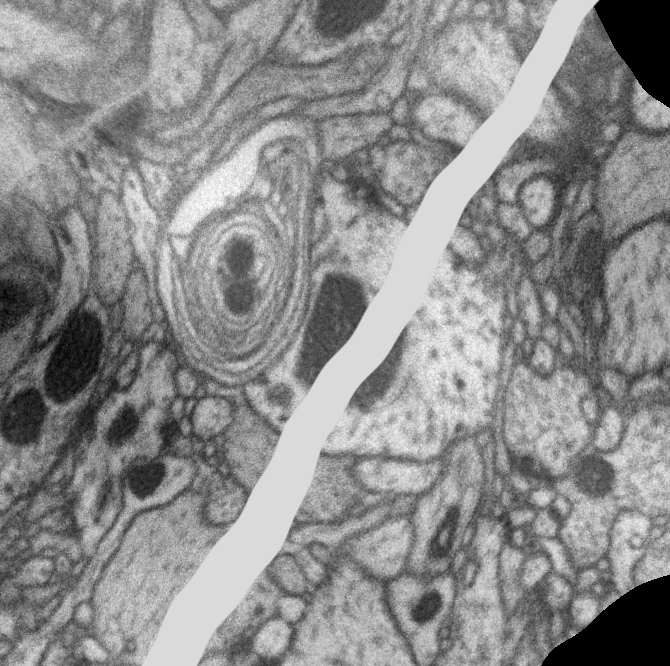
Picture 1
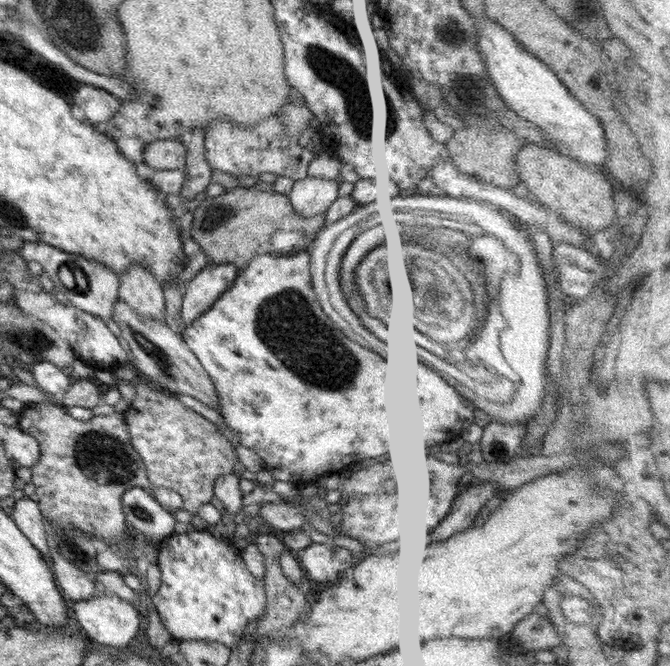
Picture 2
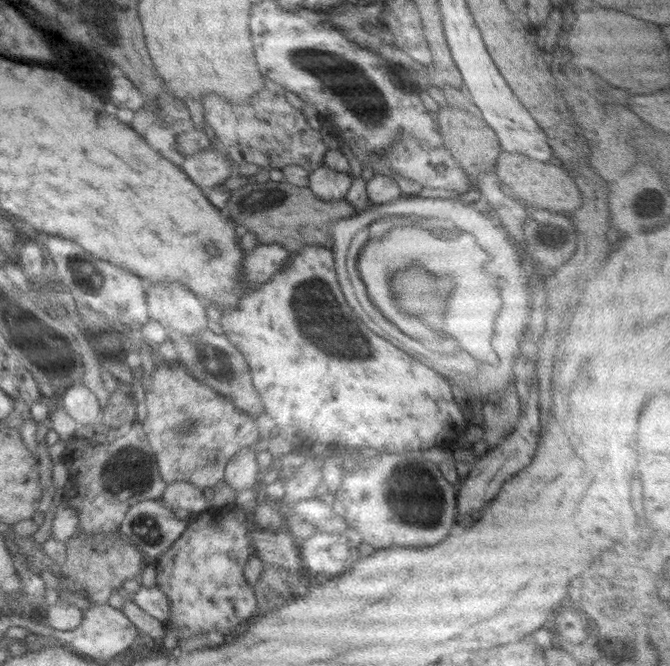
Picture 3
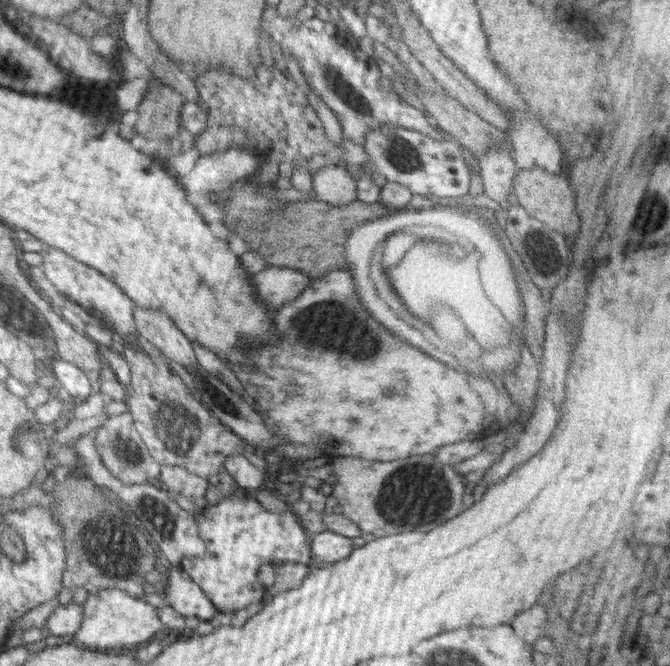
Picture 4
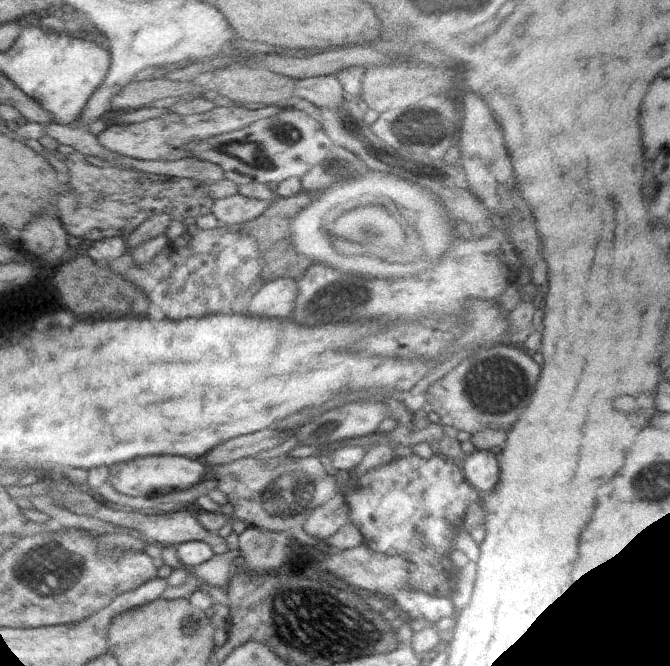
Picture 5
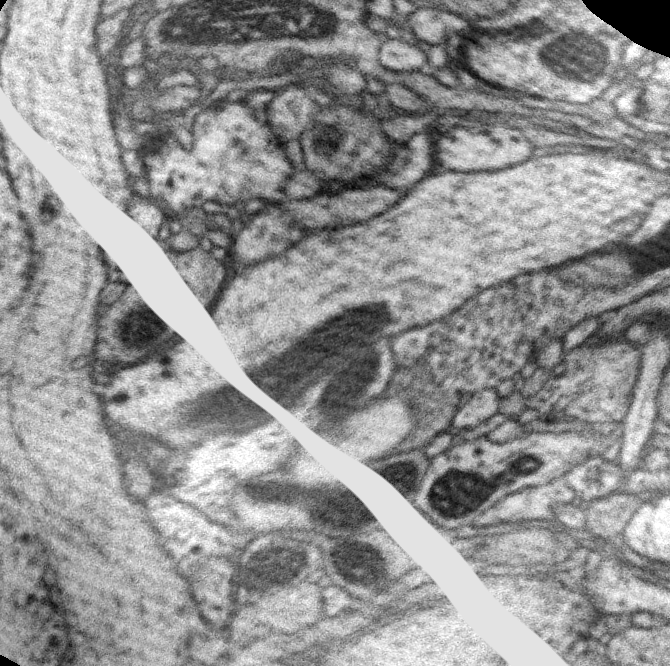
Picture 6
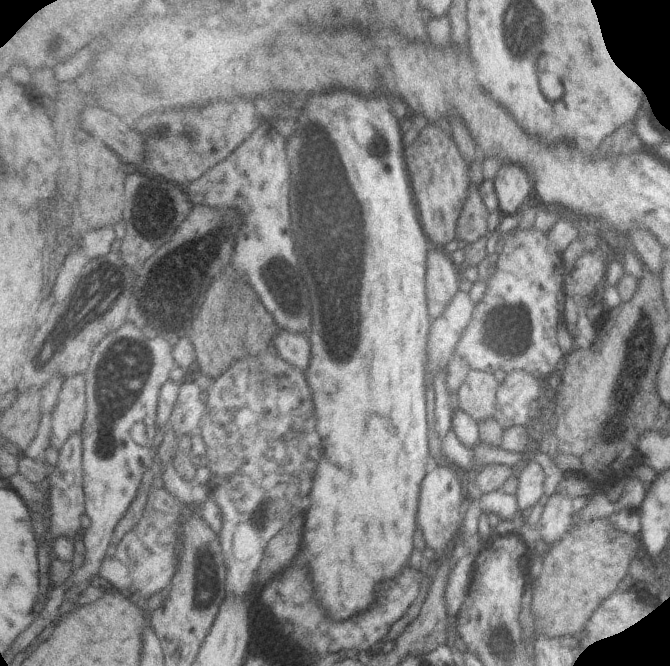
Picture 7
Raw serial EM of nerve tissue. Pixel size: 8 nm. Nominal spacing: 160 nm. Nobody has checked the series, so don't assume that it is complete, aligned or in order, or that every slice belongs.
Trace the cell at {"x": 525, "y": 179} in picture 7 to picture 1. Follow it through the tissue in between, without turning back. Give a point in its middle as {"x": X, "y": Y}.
{"x": 539, "y": 199}

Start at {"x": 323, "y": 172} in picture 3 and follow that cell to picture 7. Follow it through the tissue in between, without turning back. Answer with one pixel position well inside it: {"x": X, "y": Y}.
{"x": 189, "y": 407}

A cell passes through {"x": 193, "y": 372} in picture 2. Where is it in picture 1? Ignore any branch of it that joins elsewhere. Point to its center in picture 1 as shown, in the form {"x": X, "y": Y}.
{"x": 441, "y": 515}

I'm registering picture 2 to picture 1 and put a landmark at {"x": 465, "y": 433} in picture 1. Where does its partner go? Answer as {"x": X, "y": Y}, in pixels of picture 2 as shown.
{"x": 195, "y": 379}

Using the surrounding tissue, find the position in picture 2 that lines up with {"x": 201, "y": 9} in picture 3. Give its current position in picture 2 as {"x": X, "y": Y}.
{"x": 216, "y": 7}

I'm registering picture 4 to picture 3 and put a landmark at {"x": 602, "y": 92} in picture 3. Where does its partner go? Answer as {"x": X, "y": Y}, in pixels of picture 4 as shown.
{"x": 651, "y": 84}

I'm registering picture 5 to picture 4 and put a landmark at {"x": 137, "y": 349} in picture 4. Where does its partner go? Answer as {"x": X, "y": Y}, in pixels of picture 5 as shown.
{"x": 209, "y": 483}

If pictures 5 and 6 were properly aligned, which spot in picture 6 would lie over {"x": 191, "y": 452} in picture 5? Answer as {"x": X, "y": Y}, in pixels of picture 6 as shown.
{"x": 461, "y": 175}

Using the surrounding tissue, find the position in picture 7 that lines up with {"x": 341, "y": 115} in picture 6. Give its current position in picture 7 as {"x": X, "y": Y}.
{"x": 507, "y": 420}

